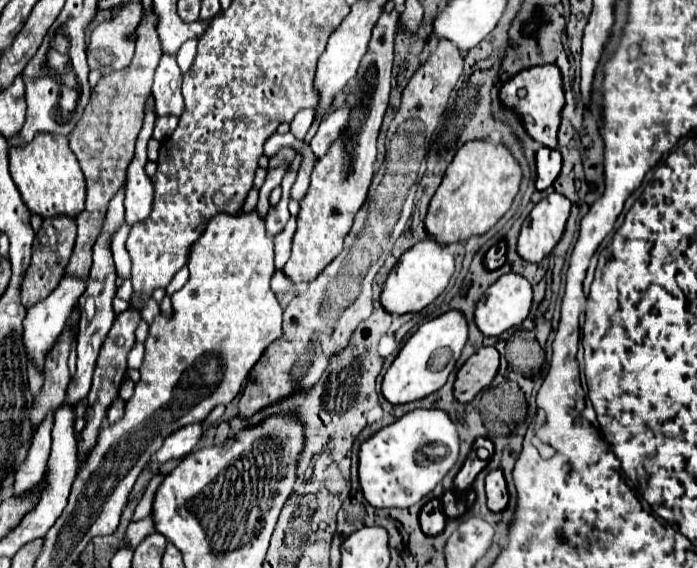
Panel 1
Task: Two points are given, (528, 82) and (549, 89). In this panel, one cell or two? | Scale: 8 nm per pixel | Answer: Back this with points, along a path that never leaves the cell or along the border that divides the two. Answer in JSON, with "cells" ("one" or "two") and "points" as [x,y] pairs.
{"cells":"one","points":[[538,87]]}

